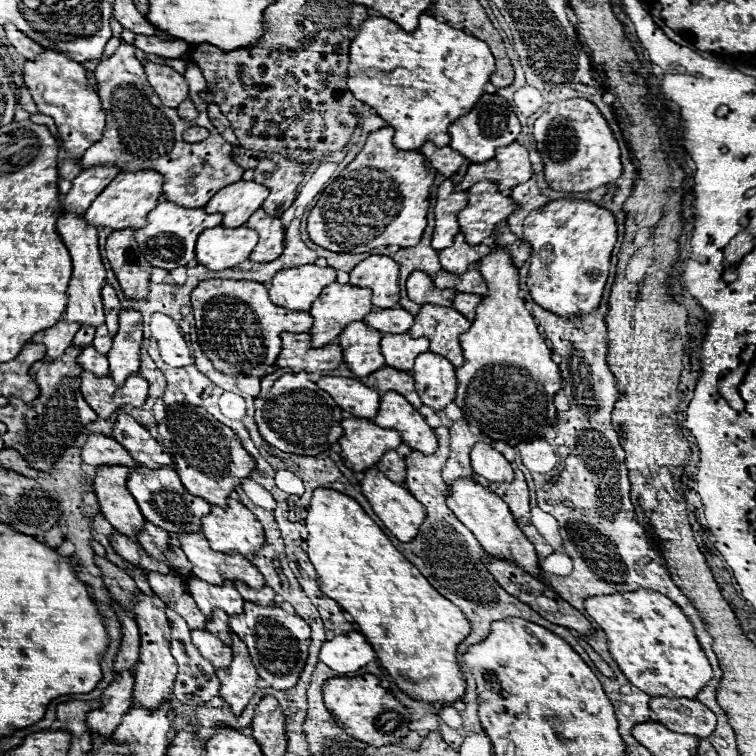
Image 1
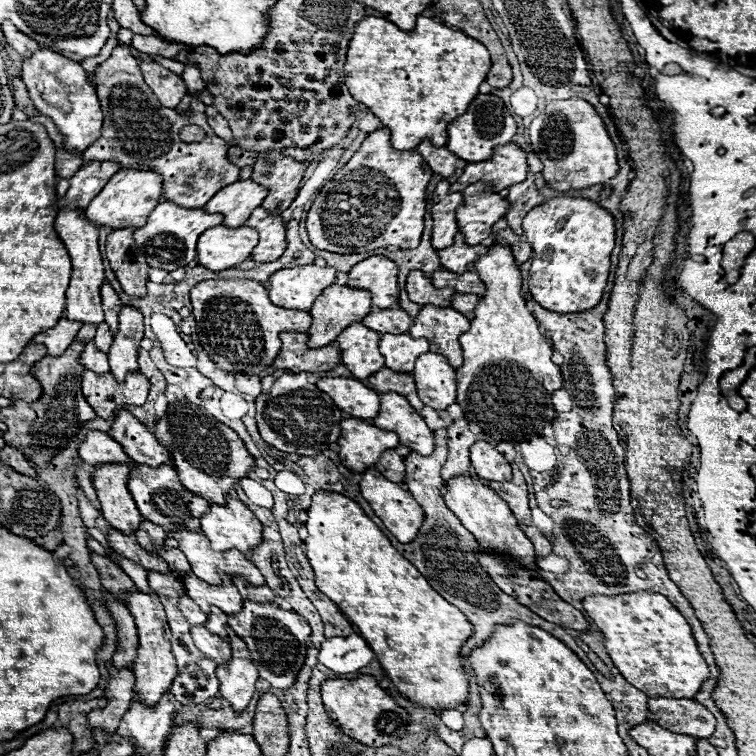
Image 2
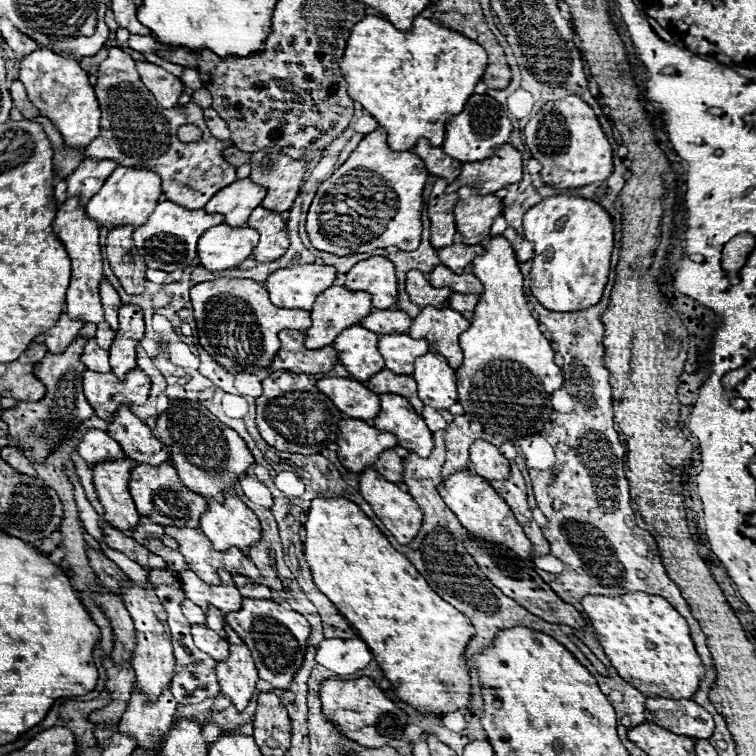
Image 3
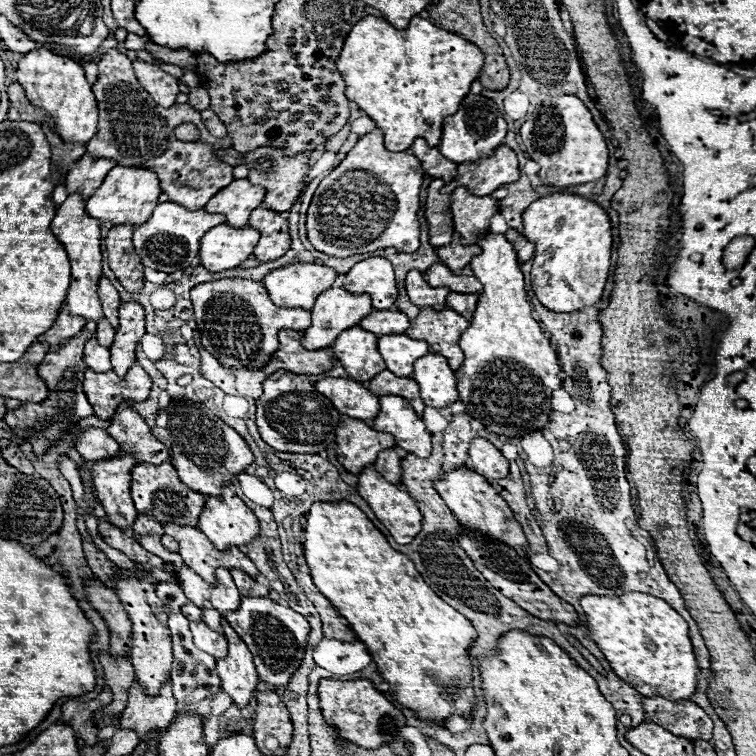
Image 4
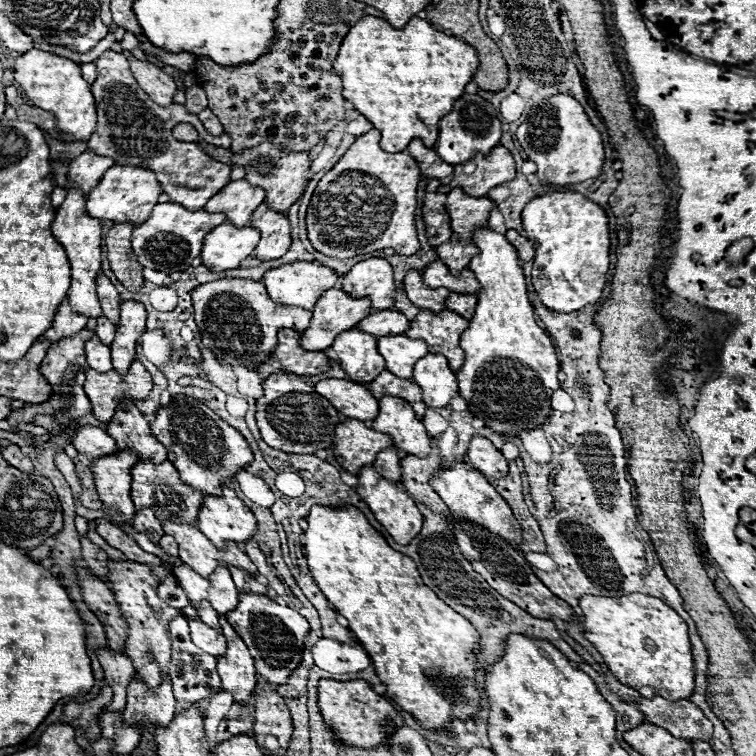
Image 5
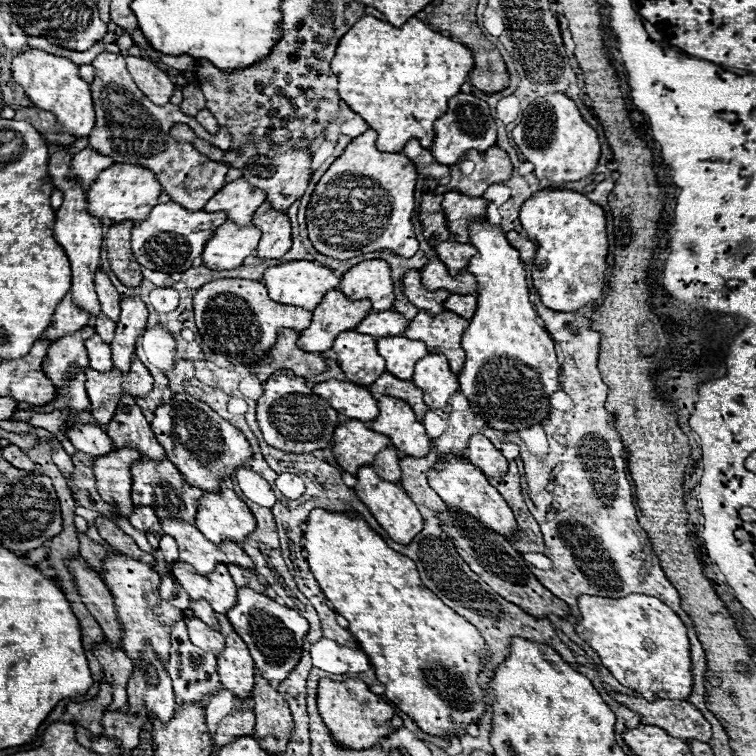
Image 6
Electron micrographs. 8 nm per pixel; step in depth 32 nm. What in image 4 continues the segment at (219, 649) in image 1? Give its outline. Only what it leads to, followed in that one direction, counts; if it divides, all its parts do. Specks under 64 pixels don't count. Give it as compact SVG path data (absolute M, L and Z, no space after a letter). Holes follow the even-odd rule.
M190 622L190 630L192 630L194 644L200 650L212 654L214 658L224 658L224 654L228 650L228 644L226 644L226 638L222 634L204 626L204 622Z

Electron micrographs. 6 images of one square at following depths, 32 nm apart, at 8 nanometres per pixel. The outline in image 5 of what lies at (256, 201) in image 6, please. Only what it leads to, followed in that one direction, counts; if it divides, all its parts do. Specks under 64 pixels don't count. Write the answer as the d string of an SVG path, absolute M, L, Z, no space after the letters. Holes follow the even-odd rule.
M244 178L228 182L224 190L208 200L204 206L206 212L224 212L228 220L236 226L248 226L252 212L264 202L264 190L250 186Z

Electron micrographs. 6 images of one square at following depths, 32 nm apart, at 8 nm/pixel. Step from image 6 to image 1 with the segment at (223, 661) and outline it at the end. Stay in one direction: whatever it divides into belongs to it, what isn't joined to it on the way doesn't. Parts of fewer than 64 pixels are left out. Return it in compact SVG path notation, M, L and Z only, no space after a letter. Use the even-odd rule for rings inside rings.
M232 634L232 664L226 668L218 668L216 676L220 678L220 698L228 702L228 706L234 710L236 716L242 714L242 710L248 706L250 698L256 694L256 682L258 682L258 672L254 664L250 662L248 650L244 642Z

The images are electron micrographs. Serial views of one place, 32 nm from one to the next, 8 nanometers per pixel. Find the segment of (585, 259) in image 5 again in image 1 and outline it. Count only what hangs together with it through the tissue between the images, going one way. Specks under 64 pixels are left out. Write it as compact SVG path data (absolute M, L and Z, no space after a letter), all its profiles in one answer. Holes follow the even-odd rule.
M558 198L540 206L538 210L532 210L524 220L524 240L532 246L532 264L528 270L526 284L534 302L558 316L568 316L568 318L596 312L608 280L610 254L618 238L616 230L618 228L612 212L608 212L606 208L600 208L590 200Z

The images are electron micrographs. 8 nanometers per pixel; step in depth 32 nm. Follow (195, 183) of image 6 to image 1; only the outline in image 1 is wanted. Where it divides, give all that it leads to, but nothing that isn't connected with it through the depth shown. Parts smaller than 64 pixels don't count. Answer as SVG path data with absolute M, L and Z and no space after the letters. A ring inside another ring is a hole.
M120 44L116 52L94 70L98 96L106 112L106 126L102 138L84 152L82 166L112 162L120 166L120 170L160 172L170 176L164 178L166 200L184 208L204 208L218 190L242 180L244 170L232 162L232 144L214 130L208 112L190 122L180 118L174 108L162 106L160 98L156 98L154 90L148 86L142 62L134 56L134 50L132 44ZM190 126L202 126L210 136L194 144L184 142L182 132Z

